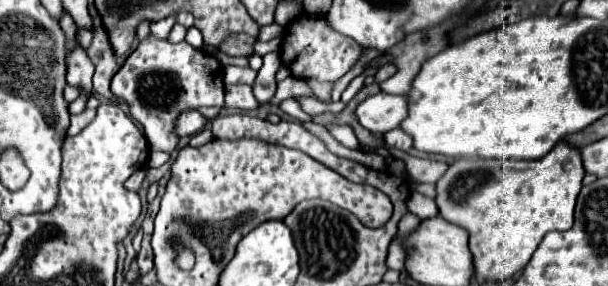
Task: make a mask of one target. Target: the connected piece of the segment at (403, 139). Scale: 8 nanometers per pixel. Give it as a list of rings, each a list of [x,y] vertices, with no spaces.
[[[401,128],[387,132],[385,140],[387,140],[387,146],[395,146],[395,148],[399,148],[403,152],[407,152],[413,146],[413,138],[407,132],[401,132]]]

